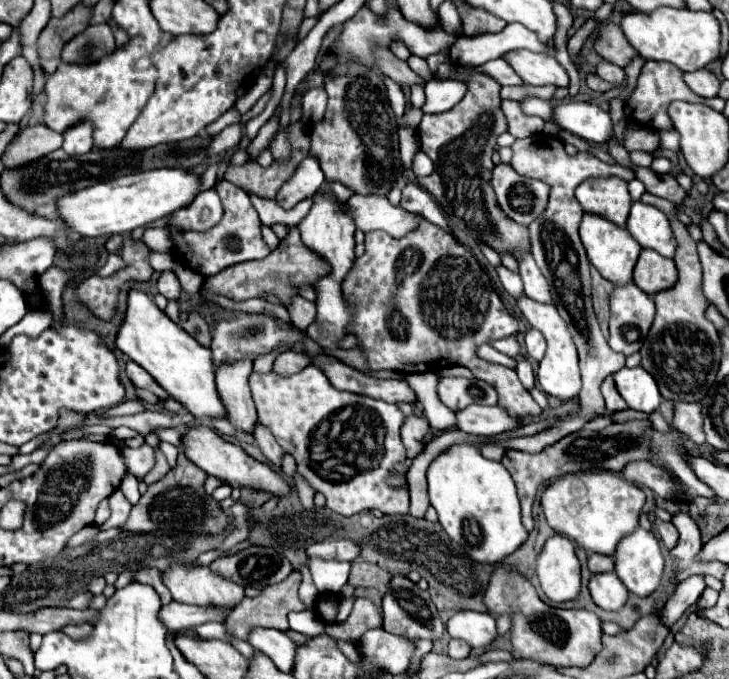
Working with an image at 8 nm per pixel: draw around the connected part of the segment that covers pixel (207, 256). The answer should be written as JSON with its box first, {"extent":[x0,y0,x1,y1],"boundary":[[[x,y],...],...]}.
{"extent":[171,180,269,278],"boundary":[[[227,180],[219,182],[217,192],[225,210],[219,226],[207,232],[179,232],[171,228],[171,236],[177,246],[175,254],[179,256],[179,260],[205,278],[221,272],[227,266],[247,262],[247,260],[259,260],[269,254],[269,248],[261,240],[261,220],[259,220],[259,214],[255,212],[255,206],[251,204],[249,194]]]}

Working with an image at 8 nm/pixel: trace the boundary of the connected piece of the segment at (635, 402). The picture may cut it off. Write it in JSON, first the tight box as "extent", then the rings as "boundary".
{"extent":[613,366,663,414],"boundary":[[[641,366],[621,368],[619,372],[615,372],[613,378],[615,378],[615,386],[617,386],[619,394],[629,404],[629,408],[641,410],[647,414],[651,414],[659,408],[663,398],[661,398],[661,392],[657,388],[657,382]]]}

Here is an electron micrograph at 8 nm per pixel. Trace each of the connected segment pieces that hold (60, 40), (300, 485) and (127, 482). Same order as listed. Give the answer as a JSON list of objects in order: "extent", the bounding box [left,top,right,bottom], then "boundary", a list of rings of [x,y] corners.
[{"extent":[37,2,93,74],"boundary":[[[79,2],[63,18],[49,20],[49,24],[43,28],[43,32],[37,40],[39,58],[43,58],[41,66],[45,72],[53,74],[57,70],[57,66],[61,64],[63,44],[69,42],[79,32],[83,32],[87,28],[91,16],[93,16],[93,6],[85,6]]]},{"extent":[295,474,315,508],"boundary":[[[295,474],[295,490],[299,498],[301,498],[301,504],[307,506],[307,508],[313,508],[313,496],[315,496],[315,490],[311,488],[309,483],[299,474]]]},{"extent":[119,473,141,505],"boundary":[[[128,473],[122,480],[121,485],[119,487],[120,490],[123,492],[124,496],[126,497],[126,499],[132,505],[135,505],[141,497],[138,485],[138,479],[131,473]]]}]

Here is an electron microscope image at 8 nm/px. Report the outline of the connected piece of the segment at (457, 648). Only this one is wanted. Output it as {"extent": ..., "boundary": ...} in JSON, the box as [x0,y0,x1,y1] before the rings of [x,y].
{"extent":[449,640,471,660],"boundary":[[[451,640],[449,642],[449,656],[455,658],[455,660],[461,660],[461,658],[467,658],[471,652],[471,646],[465,644],[463,640]]]}

